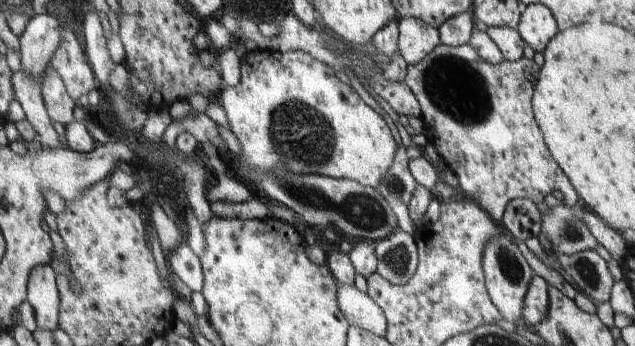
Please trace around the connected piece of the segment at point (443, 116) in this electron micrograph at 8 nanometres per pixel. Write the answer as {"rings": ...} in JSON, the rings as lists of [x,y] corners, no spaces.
{"rings":[[[440,45],[420,64],[407,66],[407,78],[403,82],[413,90],[421,106],[421,120],[428,143],[433,142],[449,170],[456,174],[462,190],[471,196],[497,223],[503,224],[505,210],[517,198],[529,198],[535,204],[543,203],[547,194],[558,190],[564,195],[565,204],[577,206],[580,194],[573,187],[561,166],[551,156],[545,138],[539,130],[533,112],[535,81],[528,74],[535,60],[521,58],[519,61],[504,60],[499,65],[481,58],[472,45]]]}

